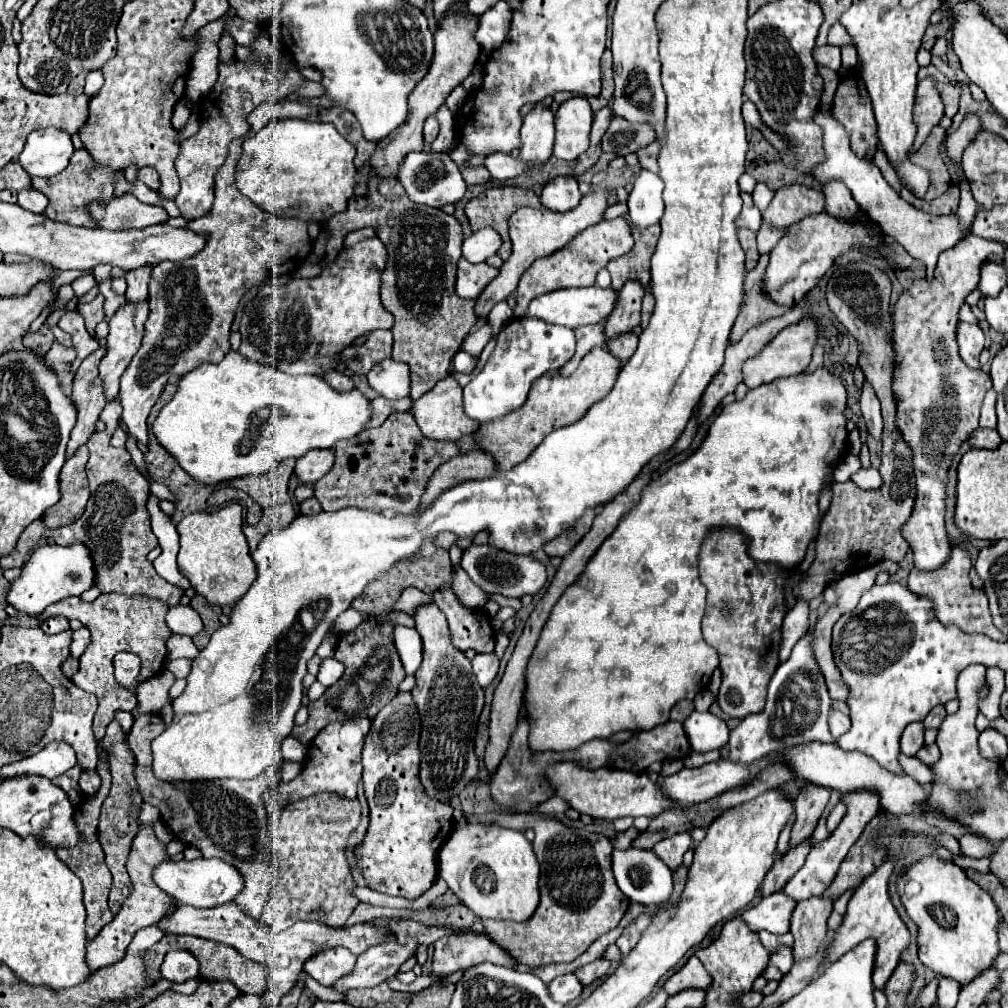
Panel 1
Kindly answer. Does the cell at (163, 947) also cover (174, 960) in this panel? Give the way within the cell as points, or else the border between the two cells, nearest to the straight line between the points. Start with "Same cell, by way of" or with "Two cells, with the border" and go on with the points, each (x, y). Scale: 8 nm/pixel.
Two cells, with the border (162, 978), (160, 972), (162, 960), (169, 951), (176, 950), (187, 950), (195, 956), (195, 959), (199, 962), (199, 977)

